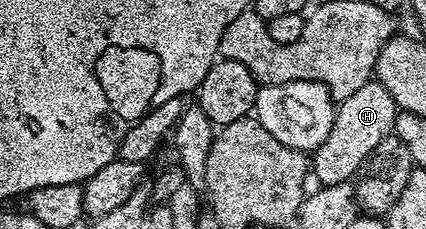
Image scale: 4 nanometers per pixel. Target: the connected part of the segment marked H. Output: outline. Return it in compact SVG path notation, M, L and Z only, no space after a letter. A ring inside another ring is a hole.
M369 81L366 85L362 85L362 89L357 89L351 97L346 97L346 101L342 101L336 107L336 116L330 125L330 133L326 133L326 141L322 141L322 145L318 145L316 150L311 152L310 171L314 179L317 179L315 182L321 187L329 187L355 180L357 173L360 172L360 166L364 164L366 157L370 157L378 141L393 134L397 114L398 108L394 97L390 97L390 93L381 83Z

